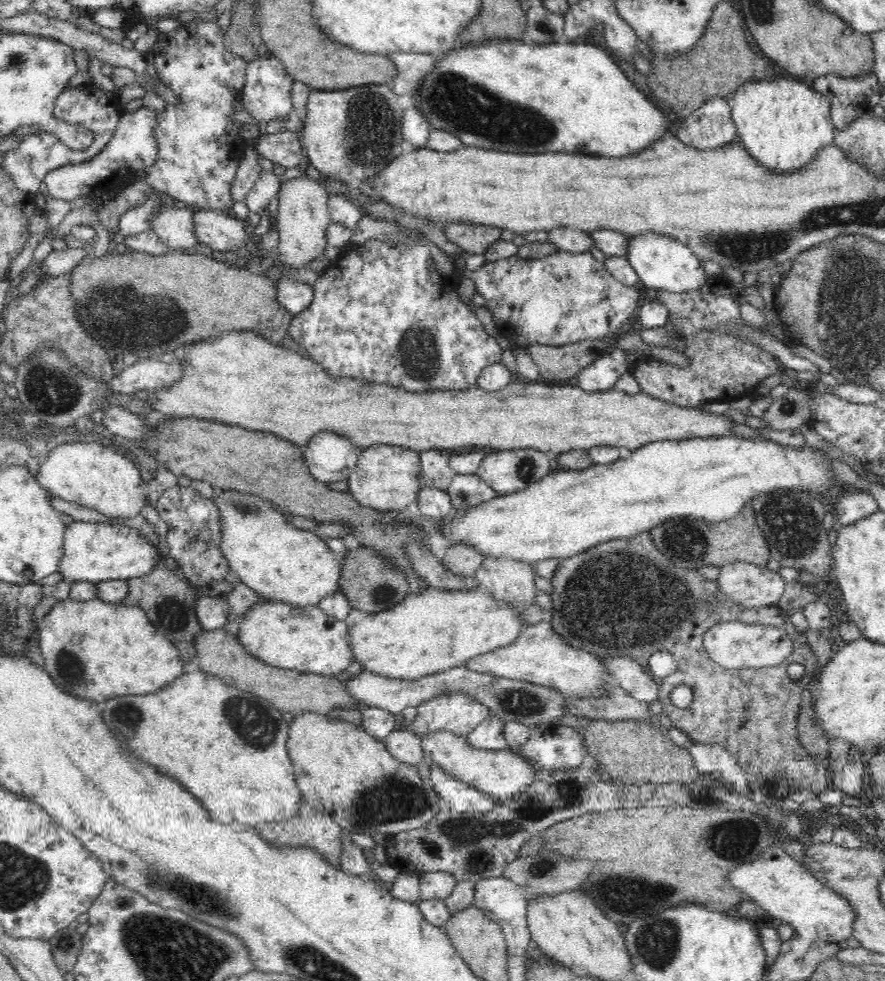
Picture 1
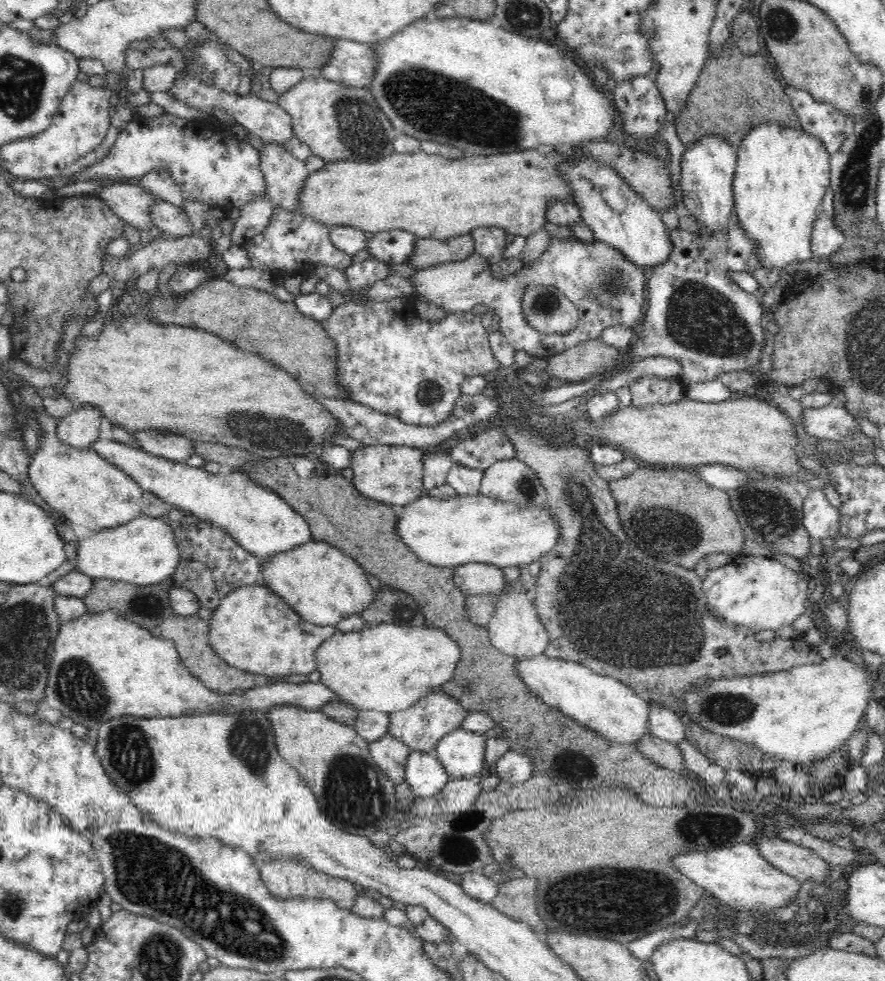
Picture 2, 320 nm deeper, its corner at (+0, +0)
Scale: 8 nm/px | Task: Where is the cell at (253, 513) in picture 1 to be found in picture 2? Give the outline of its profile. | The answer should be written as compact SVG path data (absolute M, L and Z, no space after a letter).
M314 538L290 550L278 551L266 560L261 567L260 581L275 596L281 598L294 609L304 621L318 625L334 625L345 616L359 614L373 599L374 590L368 583L366 572L352 557L344 554L338 547Z

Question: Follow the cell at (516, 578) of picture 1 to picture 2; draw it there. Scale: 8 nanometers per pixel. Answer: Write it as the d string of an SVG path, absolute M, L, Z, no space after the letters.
M518 587L500 590L495 602L494 612L487 624L490 640L496 649L515 656L531 657L544 653L547 647L547 630L540 620L532 591L522 591Z

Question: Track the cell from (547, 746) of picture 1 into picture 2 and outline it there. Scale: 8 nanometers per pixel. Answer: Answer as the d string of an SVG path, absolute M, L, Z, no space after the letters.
M509 750L495 764L496 776L508 783L526 782L536 772L536 758L518 750Z

